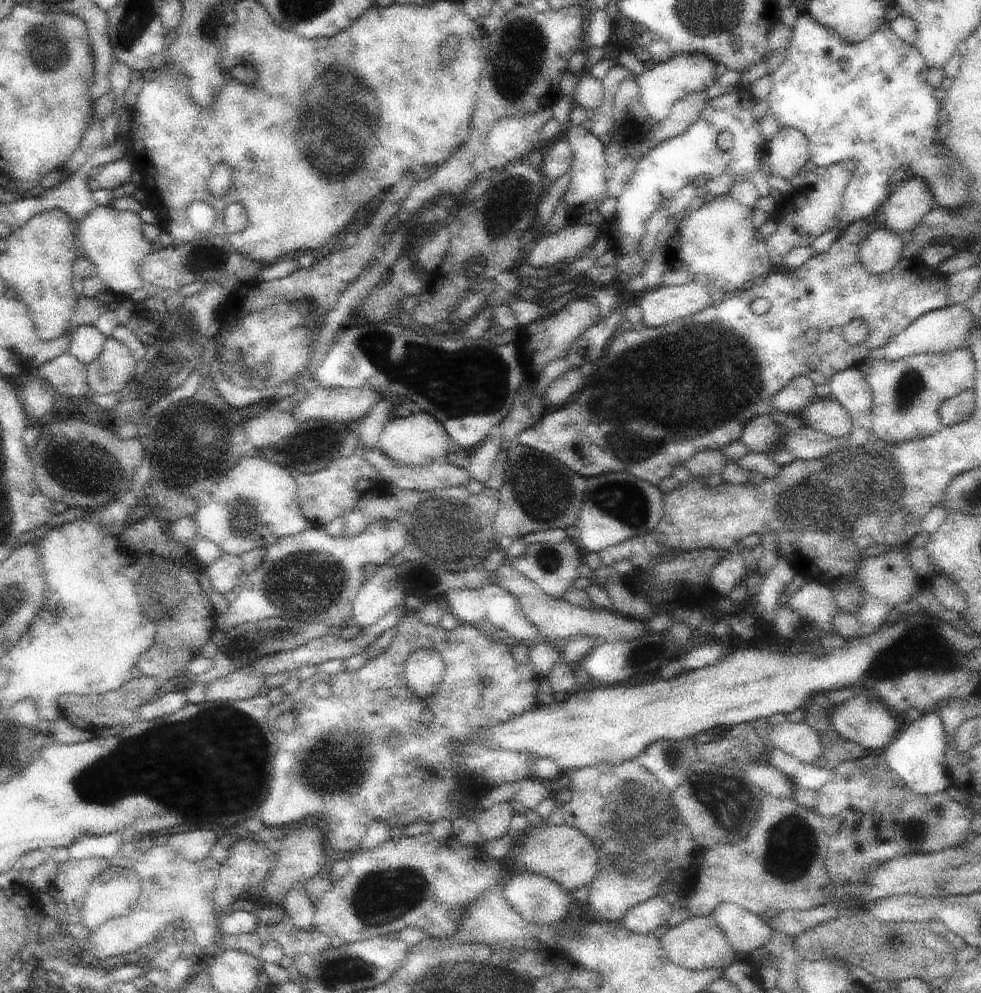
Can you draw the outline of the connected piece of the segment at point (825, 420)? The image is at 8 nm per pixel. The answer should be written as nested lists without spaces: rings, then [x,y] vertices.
[[[817,398],[803,410],[801,418],[807,426],[831,438],[849,438],[853,434],[849,414],[835,398]]]

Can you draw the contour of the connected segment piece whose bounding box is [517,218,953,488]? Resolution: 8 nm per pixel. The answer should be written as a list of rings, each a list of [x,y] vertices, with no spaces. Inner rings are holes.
[[[875,218],[855,222],[831,244],[829,252],[809,258],[797,270],[771,270],[761,286],[735,290],[723,296],[717,304],[679,322],[661,328],[647,328],[643,324],[637,332],[637,372],[635,330],[629,328],[623,334],[617,332],[609,342],[607,356],[601,360],[603,364],[591,374],[591,384],[585,384],[567,406],[559,410],[547,408],[533,428],[519,434],[517,442],[549,454],[587,480],[611,472],[629,472],[659,488],[665,478],[673,476],[677,466],[685,466],[697,452],[721,450],[727,444],[741,440],[749,420],[769,414],[775,408],[775,396],[793,380],[811,378],[817,386],[829,384],[837,372],[863,364],[871,350],[885,348],[891,338],[909,328],[917,318],[933,310],[945,310],[953,304],[947,294],[947,278],[937,270],[931,270],[921,256],[901,258],[897,266],[885,274],[871,274],[863,268],[859,262],[859,246],[875,228]],[[755,298],[769,300],[769,310],[761,316],[751,310]],[[853,320],[863,320],[869,326],[869,336],[857,346],[843,338],[843,328]],[[809,328],[817,328],[819,332],[815,344],[807,344],[805,332]],[[807,356],[815,356],[817,364],[809,366]]]

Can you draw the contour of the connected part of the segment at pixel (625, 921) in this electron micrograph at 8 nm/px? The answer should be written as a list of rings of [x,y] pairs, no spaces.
[[[657,896],[653,900],[647,900],[647,902],[631,908],[619,920],[619,924],[623,924],[623,928],[627,928],[635,934],[647,936],[647,934],[657,932],[661,926],[665,926],[671,912],[673,912],[673,906],[667,904],[661,896]]]

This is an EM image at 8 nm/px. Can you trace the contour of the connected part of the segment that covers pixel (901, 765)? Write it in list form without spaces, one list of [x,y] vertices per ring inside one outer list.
[[[933,710],[927,714],[923,712],[923,716],[919,716],[917,720],[905,724],[903,730],[899,730],[897,738],[881,754],[885,756],[887,766],[895,770],[895,774],[899,774],[899,778],[905,782],[905,786],[909,786],[909,790],[919,796],[933,796],[953,786],[953,778],[945,760],[945,750],[945,726],[939,714]]]

